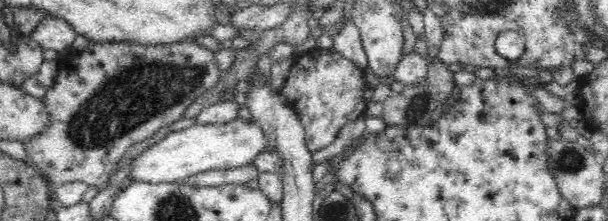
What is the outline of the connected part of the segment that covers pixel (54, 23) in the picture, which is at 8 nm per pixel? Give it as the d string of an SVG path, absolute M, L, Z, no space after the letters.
M47 16L42 19L35 31L31 34L32 40L36 41L43 49L52 49L65 54L71 50L71 44L76 39L76 31L62 18Z

